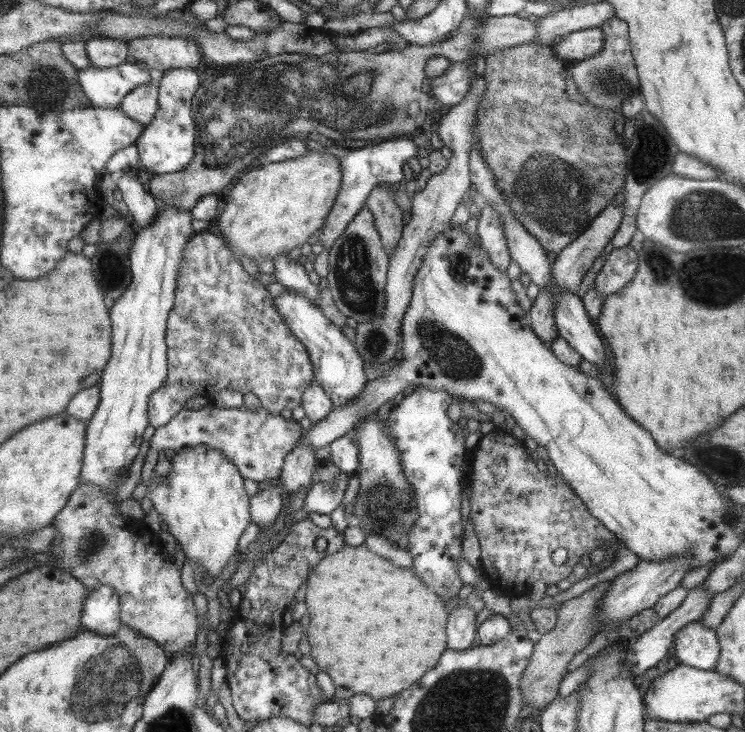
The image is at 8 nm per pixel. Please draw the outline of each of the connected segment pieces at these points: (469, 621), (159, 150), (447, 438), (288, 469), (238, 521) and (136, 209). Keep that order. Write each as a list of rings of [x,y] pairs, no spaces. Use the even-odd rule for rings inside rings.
[[[457,604],[449,610],[446,618],[446,648],[452,651],[462,651],[469,648],[475,640],[475,616],[467,604]]]
[[[175,68],[163,72],[158,86],[158,110],[134,142],[138,149],[140,168],[145,170],[149,178],[184,169],[193,158],[197,126],[194,124],[192,101],[200,82],[201,76],[195,70]]]
[[[417,387],[408,391],[390,410],[385,420],[386,429],[394,440],[400,454],[399,462],[403,477],[412,486],[418,518],[410,528],[405,549],[411,555],[411,570],[427,588],[446,604],[461,590],[463,582],[459,578],[456,564],[461,556],[461,486],[459,486],[459,466],[463,462],[463,438],[461,427],[453,424],[445,410],[453,398],[443,390]]]
[[[298,443],[289,454],[282,465],[282,473],[278,477],[283,486],[283,491],[290,493],[304,489],[313,481],[313,470],[315,468],[314,448]]]
[[[202,444],[177,451],[170,463],[171,470],[167,479],[161,485],[151,486],[149,499],[160,520],[167,526],[166,531],[181,547],[187,562],[193,568],[201,566],[205,570],[203,578],[217,578],[231,556],[237,552],[237,540],[249,526],[250,502],[247,502],[249,496],[243,490],[241,476],[237,468],[231,465],[231,461],[227,461],[218,450],[211,450]]]
[[[119,173],[114,178],[121,192],[120,208],[127,219],[135,220],[141,229],[152,223],[157,206],[154,196],[143,188],[133,173]]]

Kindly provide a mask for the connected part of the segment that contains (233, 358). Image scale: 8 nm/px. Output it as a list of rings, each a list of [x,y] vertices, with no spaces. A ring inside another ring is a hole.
[[[207,229],[194,238],[188,241],[185,251],[183,252],[183,259],[180,262],[178,271],[177,291],[174,295],[174,306],[170,308],[169,318],[167,319],[167,330],[165,335],[165,343],[167,344],[167,378],[163,379],[163,386],[155,391],[150,396],[150,402],[147,404],[147,412],[149,412],[150,425],[153,428],[165,426],[171,419],[174,418],[179,411],[184,409],[184,405],[191,397],[201,396],[205,398],[212,398],[221,391],[235,391],[239,395],[253,394],[259,399],[261,409],[270,412],[271,414],[279,415],[281,410],[293,410],[300,407],[302,404],[302,395],[306,391],[309,384],[313,381],[314,370],[310,361],[310,356],[303,344],[289,332],[289,328],[285,321],[280,317],[276,306],[274,305],[274,298],[265,289],[265,287],[255,278],[247,274],[247,272],[239,264],[238,257],[230,248],[227,248],[224,241],[219,237],[214,230]]]

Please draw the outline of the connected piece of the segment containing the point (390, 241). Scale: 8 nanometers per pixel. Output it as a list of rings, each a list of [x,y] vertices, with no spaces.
[[[376,184],[364,202],[364,206],[372,212],[376,231],[389,257],[404,227],[403,212],[393,201],[392,191],[389,190],[389,184]]]

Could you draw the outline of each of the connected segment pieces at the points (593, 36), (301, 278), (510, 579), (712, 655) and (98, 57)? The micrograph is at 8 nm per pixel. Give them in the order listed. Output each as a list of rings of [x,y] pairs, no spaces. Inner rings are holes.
[[[586,28],[585,30],[567,33],[551,47],[558,60],[574,63],[599,52],[602,44],[602,32],[598,28]]]
[[[280,254],[273,260],[273,276],[276,282],[284,286],[286,290],[302,293],[307,300],[318,307],[319,291],[307,277],[305,269],[295,260],[289,259],[286,254]]]
[[[493,426],[493,428],[492,428],[492,429],[491,429],[491,430],[490,430],[490,431],[489,431],[489,432],[488,432],[488,433],[487,433],[487,434],[485,434],[485,435],[479,435],[479,436],[477,436],[477,437],[475,437],[475,438],[474,438],[474,441],[473,441],[473,446],[472,446],[472,447],[471,447],[471,450],[472,450],[472,452],[473,452],[473,453],[472,453],[472,456],[471,456],[471,458],[470,458],[470,459],[469,459],[469,466],[468,466],[468,467],[467,467],[467,470],[468,470],[468,471],[469,471],[469,472],[470,472],[470,474],[471,474],[471,484],[472,484],[472,493],[471,493],[471,495],[470,495],[470,497],[469,497],[469,502],[468,502],[468,503],[467,503],[467,511],[466,511],[466,515],[469,515],[469,516],[471,516],[471,521],[472,521],[472,522],[473,522],[473,525],[474,525],[474,526],[473,526],[473,530],[475,530],[475,534],[476,534],[476,536],[477,536],[477,538],[478,538],[478,543],[479,543],[479,546],[480,546],[480,563],[479,563],[479,569],[480,569],[480,570],[481,570],[481,574],[482,574],[482,575],[483,575],[483,577],[484,577],[484,579],[486,579],[486,580],[487,580],[487,581],[488,581],[488,585],[489,585],[489,586],[490,586],[490,589],[496,589],[496,590],[498,590],[498,591],[499,591],[499,593],[500,593],[500,594],[501,594],[501,595],[503,595],[503,596],[504,596],[504,597],[507,597],[507,598],[510,598],[510,599],[512,599],[512,598],[515,598],[515,597],[522,597],[522,596],[523,596],[523,595],[527,595],[527,594],[529,594],[529,592],[530,592],[530,590],[531,590],[531,587],[532,587],[532,584],[533,584],[533,582],[535,582],[535,580],[541,580],[541,579],[543,579],[543,580],[544,580],[544,581],[545,581],[545,584],[546,584],[546,586],[549,586],[549,585],[552,585],[552,584],[554,584],[554,585],[555,585],[555,584],[556,584],[556,583],[557,583],[557,582],[559,582],[559,580],[563,580],[563,578],[565,578],[565,577],[566,577],[566,576],[567,576],[567,575],[568,575],[568,574],[569,574],[569,573],[570,573],[570,572],[571,572],[571,566],[573,566],[573,564],[575,564],[575,562],[579,562],[579,558],[581,558],[581,556],[583,556],[583,554],[589,554],[589,552],[590,552],[590,551],[591,551],[591,550],[595,550],[595,549],[596,549],[596,548],[603,548],[603,549],[604,549],[604,550],[605,550],[605,548],[604,548],[604,547],[603,547],[603,546],[601,546],[601,544],[605,544],[605,546],[607,546],[607,544],[608,544],[608,545],[609,545],[609,546],[610,546],[610,547],[611,547],[611,548],[612,548],[612,549],[613,549],[613,550],[615,550],[615,553],[614,553],[614,558],[613,558],[613,560],[612,560],[612,562],[613,562],[613,561],[614,561],[614,559],[615,559],[615,554],[616,554],[616,552],[617,552],[617,547],[618,547],[618,545],[617,545],[617,543],[616,543],[616,542],[615,542],[615,540],[616,540],[616,539],[617,539],[617,537],[615,537],[615,536],[614,536],[614,533],[611,533],[611,532],[610,532],[610,531],[609,531],[609,530],[608,530],[608,529],[607,529],[607,528],[606,528],[606,527],[605,527],[605,526],[604,526],[604,525],[603,525],[603,524],[602,524],[602,521],[599,521],[599,520],[597,520],[597,519],[596,519],[596,518],[595,518],[595,517],[593,517],[593,516],[591,516],[591,515],[590,515],[590,513],[589,513],[589,512],[588,512],[588,510],[587,510],[587,509],[586,509],[586,507],[585,507],[585,504],[583,504],[583,503],[582,503],[582,500],[579,500],[579,497],[578,497],[578,496],[577,496],[577,495],[576,495],[576,494],[575,494],[575,493],[574,493],[574,491],[573,491],[573,489],[572,489],[572,488],[571,488],[571,487],[570,487],[570,485],[569,485],[569,484],[567,484],[567,483],[566,483],[566,481],[565,481],[565,480],[563,480],[563,479],[562,479],[562,478],[561,478],[561,477],[559,477],[559,474],[557,474],[557,472],[556,472],[556,474],[553,474],[553,476],[551,476],[551,474],[548,474],[548,473],[547,473],[547,470],[546,470],[546,466],[551,466],[551,462],[549,462],[549,458],[548,458],[548,457],[547,457],[547,456],[548,456],[548,454],[547,454],[547,453],[546,453],[546,450],[545,450],[545,449],[543,449],[543,448],[542,448],[542,447],[541,447],[541,446],[537,446],[537,445],[536,445],[536,446],[523,446],[523,443],[522,443],[522,442],[521,442],[521,441],[519,441],[519,440],[517,440],[517,439],[516,439],[516,438],[511,438],[511,436],[509,436],[509,434],[505,434],[505,430],[504,430],[504,431],[503,431],[503,432],[501,432],[501,430],[495,430],[495,426]],[[555,548],[565,548],[565,550],[566,550],[566,560],[565,560],[565,562],[563,562],[563,563],[562,563],[562,564],[561,564],[561,565],[559,565],[559,566],[555,566],[555,564],[553,564],[553,562],[552,562],[552,561],[551,561],[551,554],[553,554],[553,550],[555,550]]]
[[[699,621],[683,625],[672,640],[673,654],[681,665],[711,670],[718,662],[721,650],[717,632]]]
[[[95,38],[84,42],[89,64],[95,68],[111,68],[125,63],[129,54],[129,44],[119,39]]]

